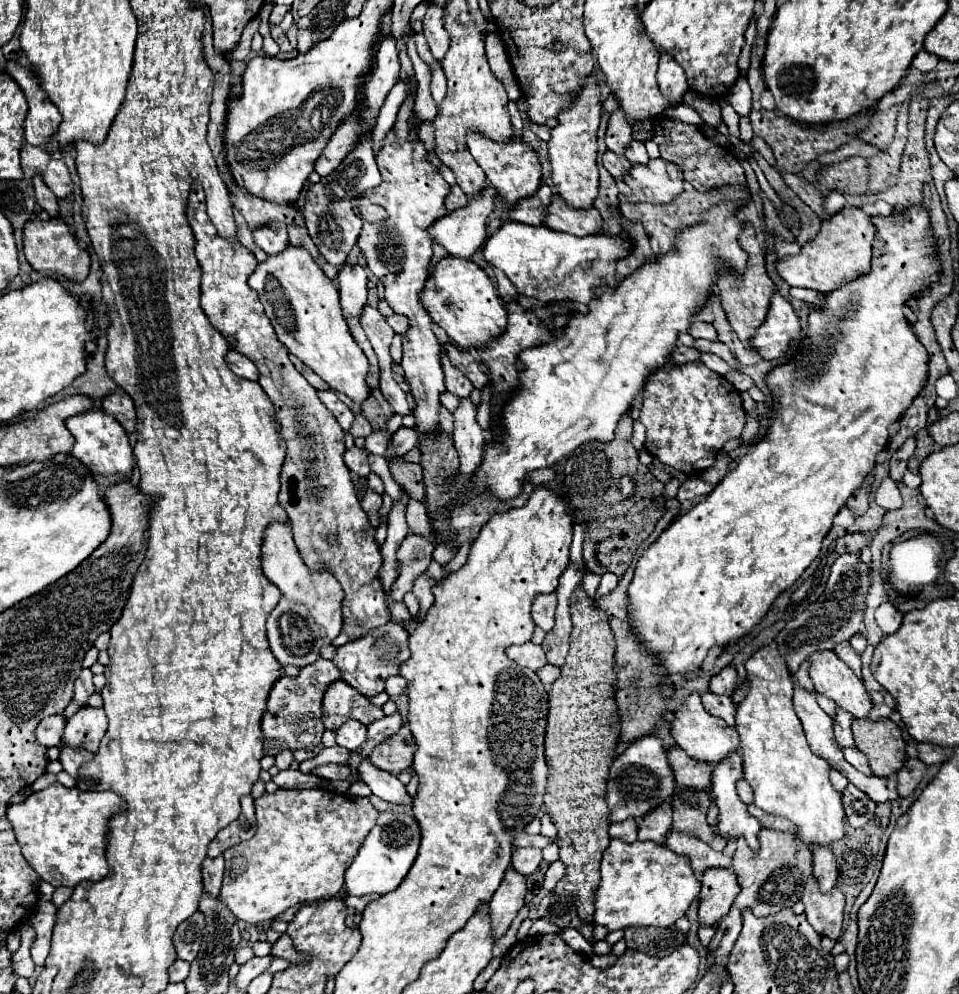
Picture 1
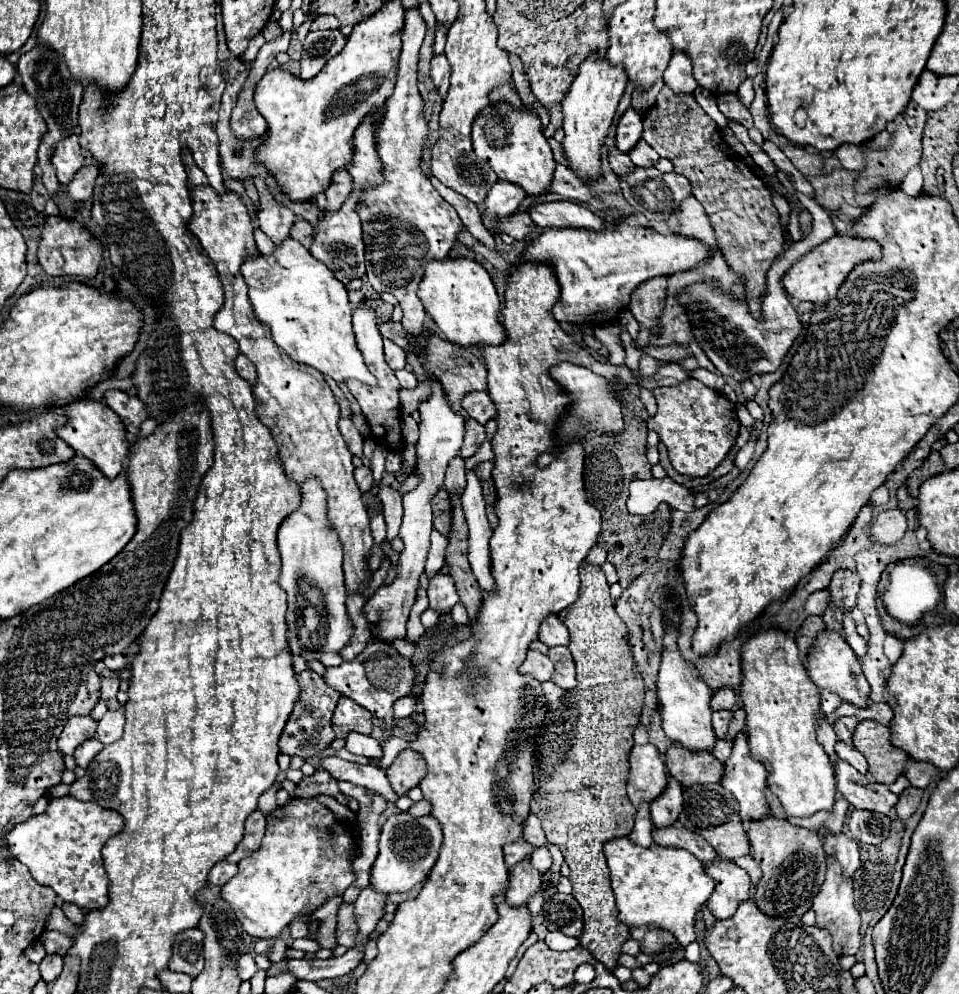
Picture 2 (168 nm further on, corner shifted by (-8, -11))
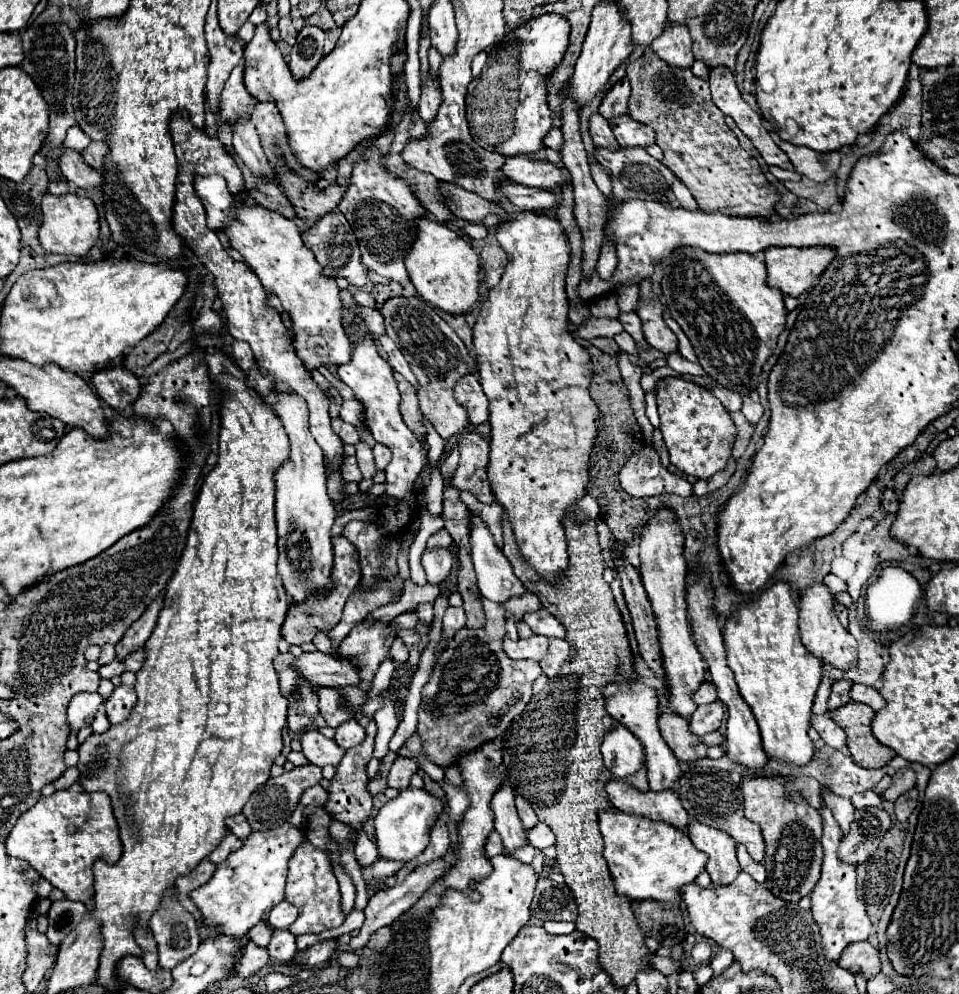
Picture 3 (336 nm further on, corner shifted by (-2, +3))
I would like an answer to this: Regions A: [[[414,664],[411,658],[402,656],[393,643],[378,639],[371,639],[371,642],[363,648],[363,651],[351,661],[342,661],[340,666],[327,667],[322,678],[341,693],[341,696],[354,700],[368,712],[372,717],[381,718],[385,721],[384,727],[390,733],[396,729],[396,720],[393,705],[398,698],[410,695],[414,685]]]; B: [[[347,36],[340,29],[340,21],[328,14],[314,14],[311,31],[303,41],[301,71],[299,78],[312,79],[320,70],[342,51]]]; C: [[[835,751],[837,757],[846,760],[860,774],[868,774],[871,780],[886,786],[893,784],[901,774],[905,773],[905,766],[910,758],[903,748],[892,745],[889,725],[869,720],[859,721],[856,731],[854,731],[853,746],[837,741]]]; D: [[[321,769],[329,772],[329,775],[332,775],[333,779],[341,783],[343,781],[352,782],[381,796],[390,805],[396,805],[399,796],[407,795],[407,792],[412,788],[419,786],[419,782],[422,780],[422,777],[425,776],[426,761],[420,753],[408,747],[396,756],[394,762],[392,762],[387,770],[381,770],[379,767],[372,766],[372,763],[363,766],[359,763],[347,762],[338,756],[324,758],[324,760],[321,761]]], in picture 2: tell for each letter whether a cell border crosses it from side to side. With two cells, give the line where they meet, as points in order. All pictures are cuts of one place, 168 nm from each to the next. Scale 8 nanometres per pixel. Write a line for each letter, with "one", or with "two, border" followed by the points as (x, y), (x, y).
A: one
B: two, border (339, 28), (315, 29), (311, 31)
C: two, border (852, 746), (862, 754), (867, 762), (868, 773)
D: two, border (385, 770), (384, 775), (389, 785), (399, 795)

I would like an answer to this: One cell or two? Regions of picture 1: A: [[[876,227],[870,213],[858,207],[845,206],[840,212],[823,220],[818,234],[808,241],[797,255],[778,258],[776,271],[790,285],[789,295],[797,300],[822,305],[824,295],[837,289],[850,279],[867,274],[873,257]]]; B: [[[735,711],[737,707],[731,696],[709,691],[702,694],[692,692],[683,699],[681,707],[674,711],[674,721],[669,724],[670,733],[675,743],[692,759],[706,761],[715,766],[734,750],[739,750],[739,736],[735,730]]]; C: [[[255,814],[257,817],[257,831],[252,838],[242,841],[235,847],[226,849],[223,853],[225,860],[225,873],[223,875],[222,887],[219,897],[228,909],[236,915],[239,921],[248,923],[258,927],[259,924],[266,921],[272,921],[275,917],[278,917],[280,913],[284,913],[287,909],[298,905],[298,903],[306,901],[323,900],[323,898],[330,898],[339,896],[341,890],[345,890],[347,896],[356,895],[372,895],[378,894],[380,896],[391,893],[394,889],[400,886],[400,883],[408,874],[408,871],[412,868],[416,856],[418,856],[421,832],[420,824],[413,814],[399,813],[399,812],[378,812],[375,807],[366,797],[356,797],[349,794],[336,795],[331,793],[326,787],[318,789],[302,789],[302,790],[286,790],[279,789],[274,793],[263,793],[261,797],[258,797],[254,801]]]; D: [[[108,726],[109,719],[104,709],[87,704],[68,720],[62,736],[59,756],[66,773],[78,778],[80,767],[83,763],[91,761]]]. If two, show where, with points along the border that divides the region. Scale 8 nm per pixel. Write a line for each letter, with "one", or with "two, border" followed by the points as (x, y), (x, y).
A: two, border (790, 287), (811, 288), (818, 290), (823, 295)
B: two, border (701, 694), (702, 706), (708, 712), (723, 719), (734, 728)
C: two, border (380, 812), (344, 873), (343, 889)
D: two, border (61, 746), (69, 744), (71, 746), (83, 747), (92, 753)

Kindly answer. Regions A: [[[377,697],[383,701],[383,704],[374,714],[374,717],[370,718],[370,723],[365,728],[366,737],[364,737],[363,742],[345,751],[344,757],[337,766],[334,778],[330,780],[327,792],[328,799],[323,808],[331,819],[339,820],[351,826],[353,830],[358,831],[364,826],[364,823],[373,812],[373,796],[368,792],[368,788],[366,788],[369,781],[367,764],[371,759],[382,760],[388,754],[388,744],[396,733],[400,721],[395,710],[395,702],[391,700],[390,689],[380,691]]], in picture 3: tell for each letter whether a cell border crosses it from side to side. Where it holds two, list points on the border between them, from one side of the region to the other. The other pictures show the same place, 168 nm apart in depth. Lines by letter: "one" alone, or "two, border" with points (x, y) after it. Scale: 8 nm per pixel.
A: two, border (373, 718), (376, 727), (372, 750), (373, 758)

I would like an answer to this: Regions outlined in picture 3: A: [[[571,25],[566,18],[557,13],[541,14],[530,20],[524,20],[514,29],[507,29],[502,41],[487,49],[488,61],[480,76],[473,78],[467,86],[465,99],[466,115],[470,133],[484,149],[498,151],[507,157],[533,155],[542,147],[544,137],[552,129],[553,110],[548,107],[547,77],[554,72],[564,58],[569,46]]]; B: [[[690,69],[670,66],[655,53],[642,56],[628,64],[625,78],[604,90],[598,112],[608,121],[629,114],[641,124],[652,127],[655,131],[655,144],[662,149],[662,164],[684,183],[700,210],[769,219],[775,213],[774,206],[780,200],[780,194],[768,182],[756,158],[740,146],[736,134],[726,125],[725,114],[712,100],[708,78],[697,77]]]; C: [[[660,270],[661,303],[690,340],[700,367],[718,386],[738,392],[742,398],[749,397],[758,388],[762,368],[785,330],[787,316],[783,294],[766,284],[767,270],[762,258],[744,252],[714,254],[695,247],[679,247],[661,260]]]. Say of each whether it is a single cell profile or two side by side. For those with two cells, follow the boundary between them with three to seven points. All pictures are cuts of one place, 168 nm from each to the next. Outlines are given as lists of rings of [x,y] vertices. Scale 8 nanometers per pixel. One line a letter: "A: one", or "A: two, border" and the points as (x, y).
A: one
B: two, border (626, 76), (630, 84), (627, 113)
C: one

